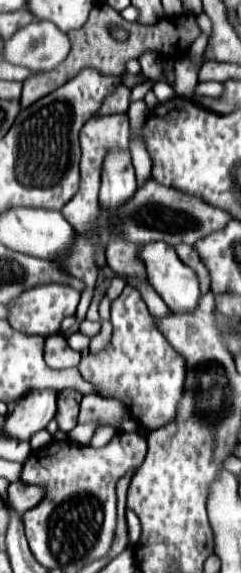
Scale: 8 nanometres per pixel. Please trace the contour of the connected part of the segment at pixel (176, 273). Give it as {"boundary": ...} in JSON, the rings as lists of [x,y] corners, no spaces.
{"boundary":[[[143,244],[141,246],[141,260],[145,260],[147,272],[149,272],[149,284],[155,288],[155,292],[165,300],[169,310],[173,314],[185,314],[185,312],[195,312],[197,302],[201,298],[199,290],[199,278],[197,274],[179,260],[175,254],[175,248],[169,244]]]}

